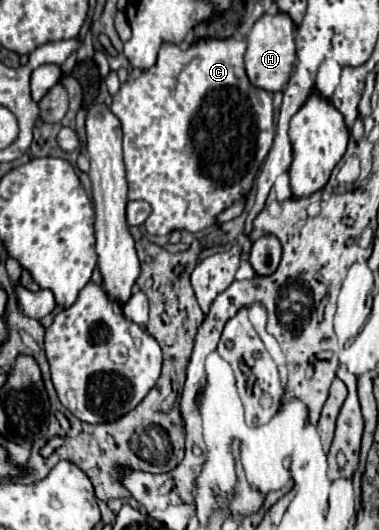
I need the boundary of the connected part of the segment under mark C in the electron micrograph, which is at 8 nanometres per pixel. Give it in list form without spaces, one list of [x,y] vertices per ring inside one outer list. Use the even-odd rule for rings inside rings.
[[[227,38],[227,40],[201,40],[195,46],[189,46],[185,50],[181,50],[179,46],[173,44],[163,44],[159,50],[159,58],[157,64],[151,66],[149,70],[143,70],[139,78],[129,80],[121,86],[119,94],[113,96],[113,114],[121,120],[121,128],[123,128],[123,152],[125,152],[125,166],[127,166],[127,182],[129,182],[129,200],[145,200],[151,204],[151,216],[149,220],[145,220],[145,228],[149,234],[169,234],[173,230],[189,230],[189,232],[199,232],[205,230],[213,224],[217,224],[217,216],[229,208],[235,200],[241,200],[249,194],[251,186],[253,186],[253,178],[259,170],[259,166],[263,164],[265,156],[271,150],[273,144],[273,136],[275,136],[275,124],[273,124],[273,102],[271,102],[271,94],[253,86],[247,78],[245,72],[245,40],[235,40],[235,38]]]

